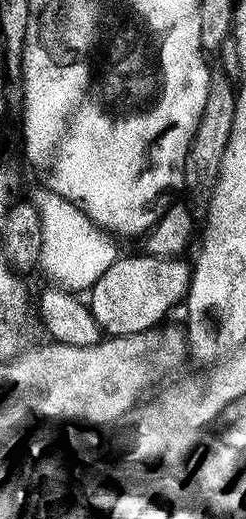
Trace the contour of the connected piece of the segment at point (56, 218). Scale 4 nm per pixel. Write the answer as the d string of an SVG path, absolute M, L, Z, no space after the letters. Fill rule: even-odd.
M38 186L33 192L31 203L37 209L43 230L40 271L50 276L54 285L68 290L92 288L109 267L119 258L118 241L104 228L100 228L84 212L79 204L72 204L63 194L55 194L50 188ZM117 243L117 244L116 244Z

